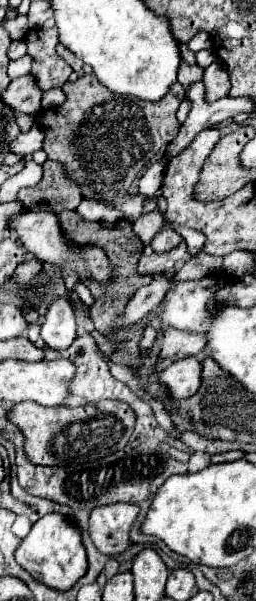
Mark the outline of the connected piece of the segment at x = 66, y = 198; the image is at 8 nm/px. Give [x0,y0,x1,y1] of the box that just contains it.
[17,161,81,215]

